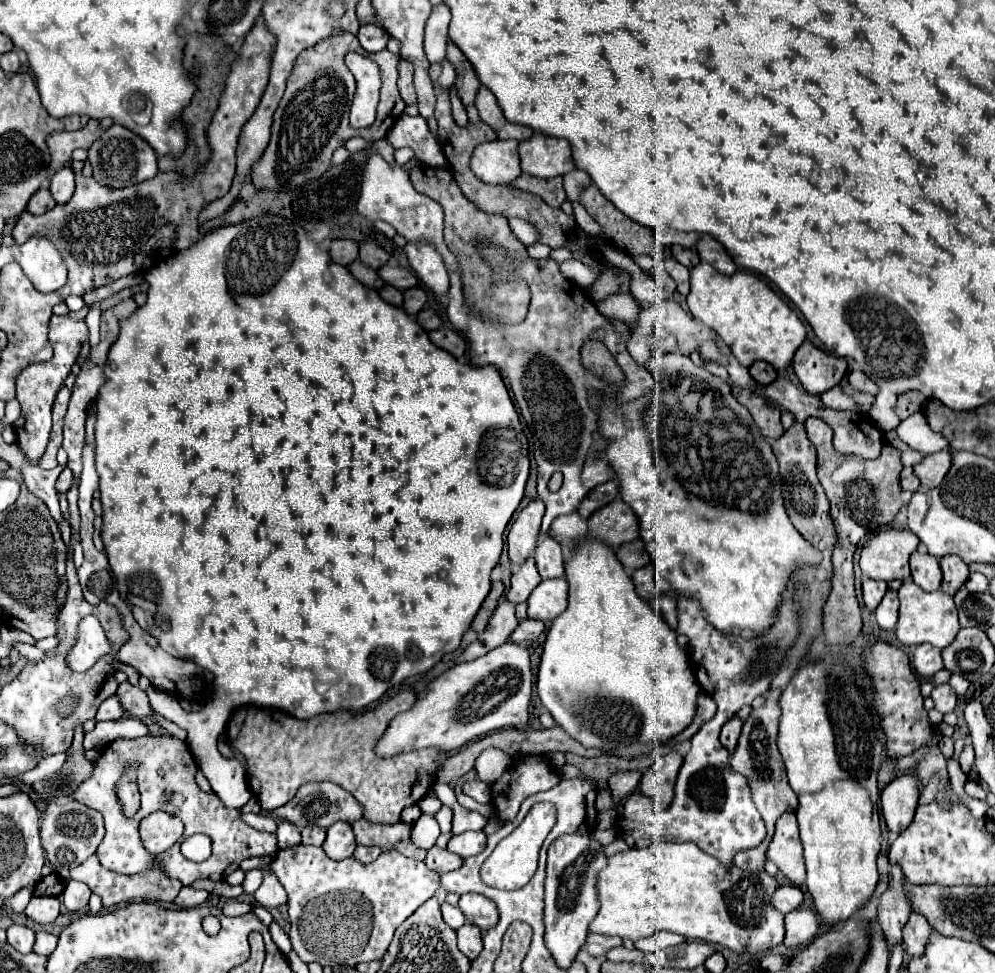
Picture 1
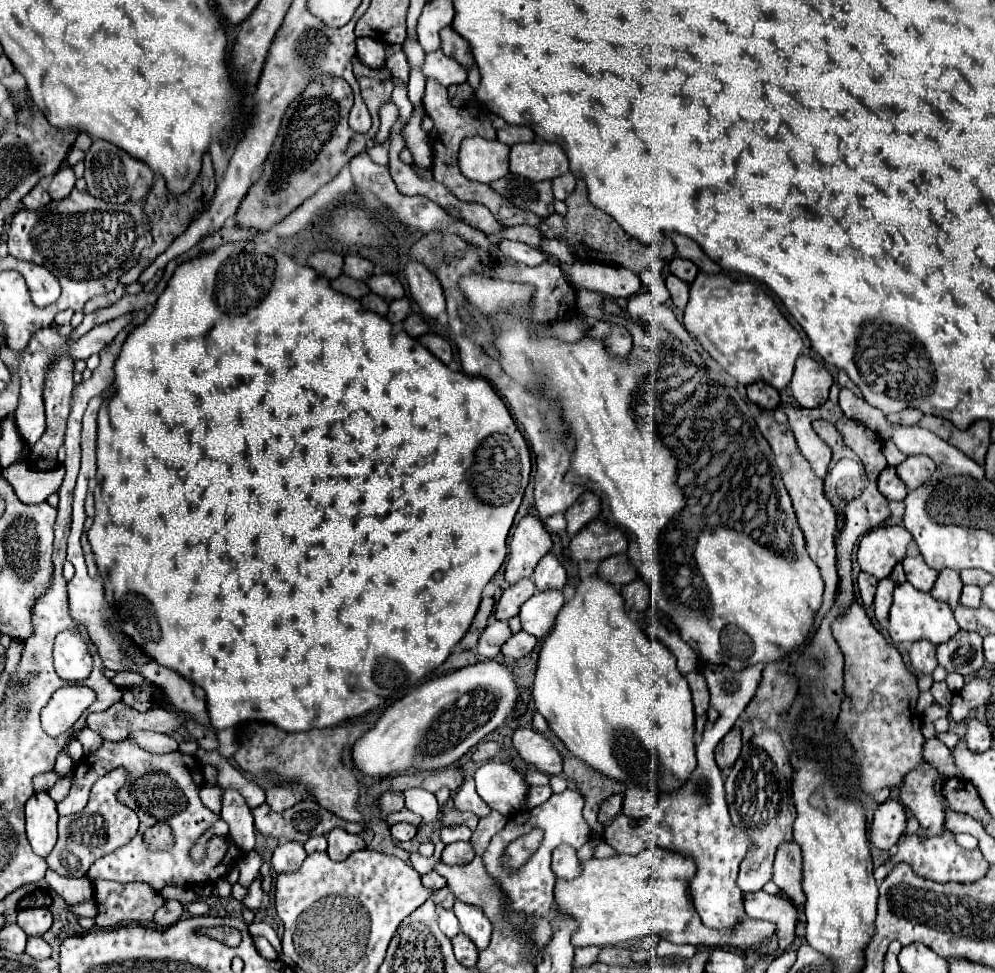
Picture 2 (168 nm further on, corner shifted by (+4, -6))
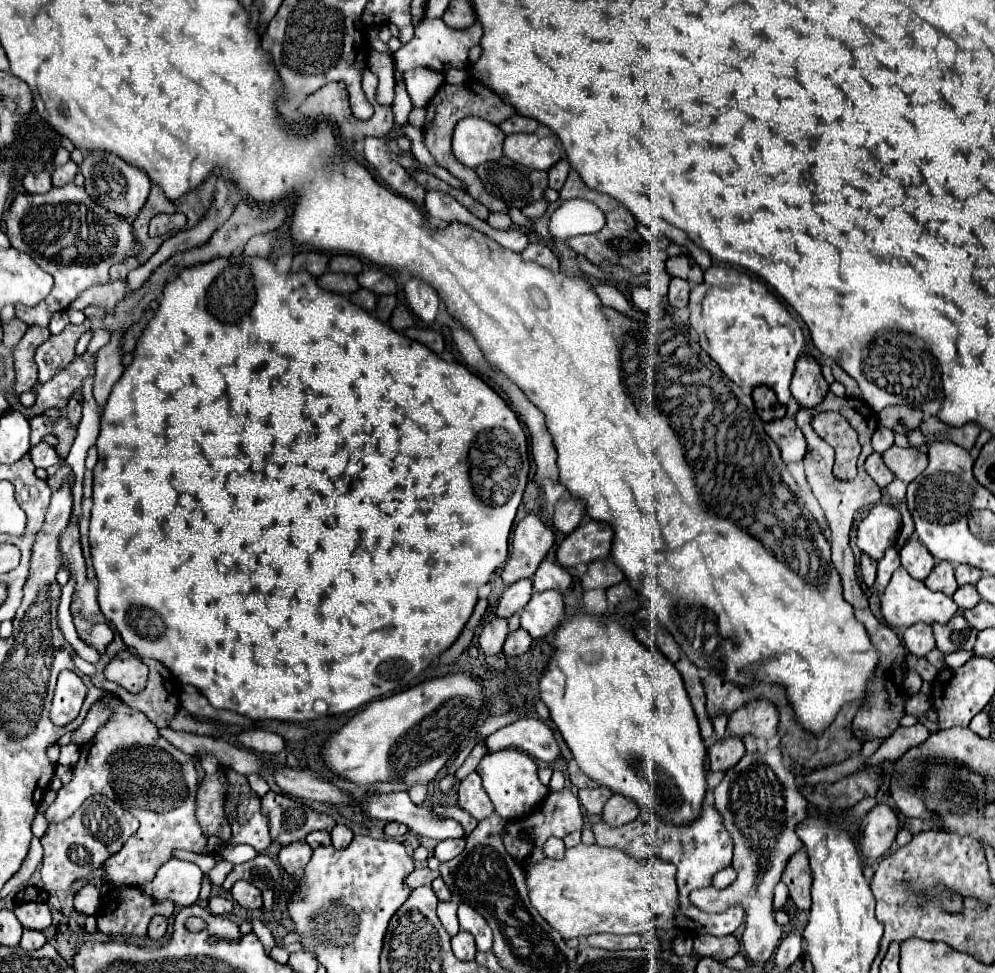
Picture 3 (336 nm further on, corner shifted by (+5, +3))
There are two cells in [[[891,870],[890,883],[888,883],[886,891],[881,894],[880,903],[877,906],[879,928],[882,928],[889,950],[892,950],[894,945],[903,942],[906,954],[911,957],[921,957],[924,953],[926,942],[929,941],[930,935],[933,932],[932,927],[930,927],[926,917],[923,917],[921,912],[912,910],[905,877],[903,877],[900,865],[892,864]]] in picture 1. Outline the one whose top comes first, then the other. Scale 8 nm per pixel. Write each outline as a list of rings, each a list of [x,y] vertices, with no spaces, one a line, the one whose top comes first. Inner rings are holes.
[[[892,864],[891,870],[890,883],[886,891],[881,894],[877,906],[879,928],[882,928],[889,950],[903,942],[902,929],[908,921],[910,912],[913,911],[900,865]]]
[[[914,910],[910,912],[908,921],[902,929],[903,946],[906,954],[911,957],[921,957],[932,932],[932,927],[921,912]]]

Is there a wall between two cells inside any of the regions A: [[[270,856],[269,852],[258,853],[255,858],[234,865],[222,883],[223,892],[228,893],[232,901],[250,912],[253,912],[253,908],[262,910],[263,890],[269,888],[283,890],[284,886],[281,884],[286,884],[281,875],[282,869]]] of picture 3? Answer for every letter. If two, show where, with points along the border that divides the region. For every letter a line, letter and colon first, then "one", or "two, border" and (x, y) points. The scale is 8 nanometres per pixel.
A: two, border (261, 891), (252, 882), (238, 879), (232, 885), (229, 892)

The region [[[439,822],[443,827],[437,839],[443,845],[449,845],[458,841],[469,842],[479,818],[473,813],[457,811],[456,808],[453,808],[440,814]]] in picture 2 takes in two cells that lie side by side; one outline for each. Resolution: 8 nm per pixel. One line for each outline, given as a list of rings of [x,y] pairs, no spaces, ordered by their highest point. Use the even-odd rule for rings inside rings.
[[[456,808],[448,810],[440,814],[439,822],[443,826],[453,826],[453,825],[465,825],[474,832],[475,827],[477,827],[479,818],[473,815],[473,813],[457,811]]]
[[[465,825],[443,826],[440,834],[437,837],[443,845],[449,845],[458,841],[469,842],[472,831]]]

